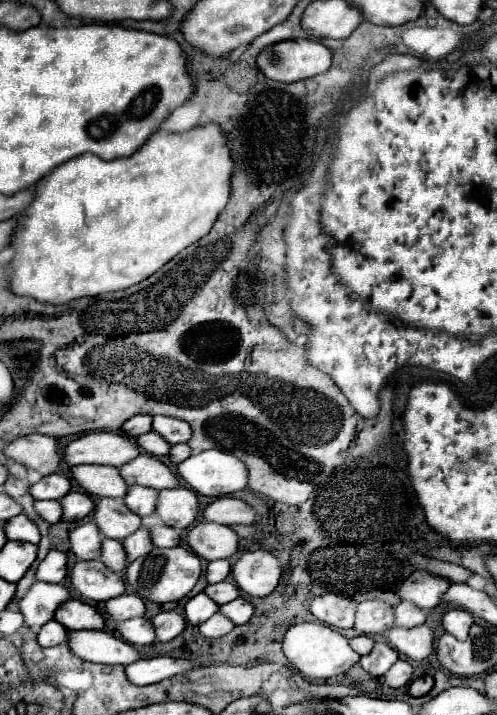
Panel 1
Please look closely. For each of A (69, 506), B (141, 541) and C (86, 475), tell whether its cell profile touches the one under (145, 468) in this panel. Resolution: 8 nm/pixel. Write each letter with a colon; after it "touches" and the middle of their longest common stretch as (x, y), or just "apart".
A: apart
B: apart
C: touches (123, 478)

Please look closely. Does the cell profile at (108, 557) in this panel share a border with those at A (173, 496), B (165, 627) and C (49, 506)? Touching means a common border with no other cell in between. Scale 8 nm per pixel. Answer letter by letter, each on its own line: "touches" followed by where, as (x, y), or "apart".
A: apart
B: apart
C: apart

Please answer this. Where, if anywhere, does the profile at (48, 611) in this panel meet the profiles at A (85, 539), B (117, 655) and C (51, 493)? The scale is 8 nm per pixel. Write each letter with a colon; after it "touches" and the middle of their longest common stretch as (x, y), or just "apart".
A: apart
B: apart
C: apart

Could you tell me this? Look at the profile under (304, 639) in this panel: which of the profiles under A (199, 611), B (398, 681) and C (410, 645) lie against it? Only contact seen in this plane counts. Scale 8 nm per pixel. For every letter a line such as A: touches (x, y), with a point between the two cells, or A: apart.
A: apart
B: apart
C: apart

